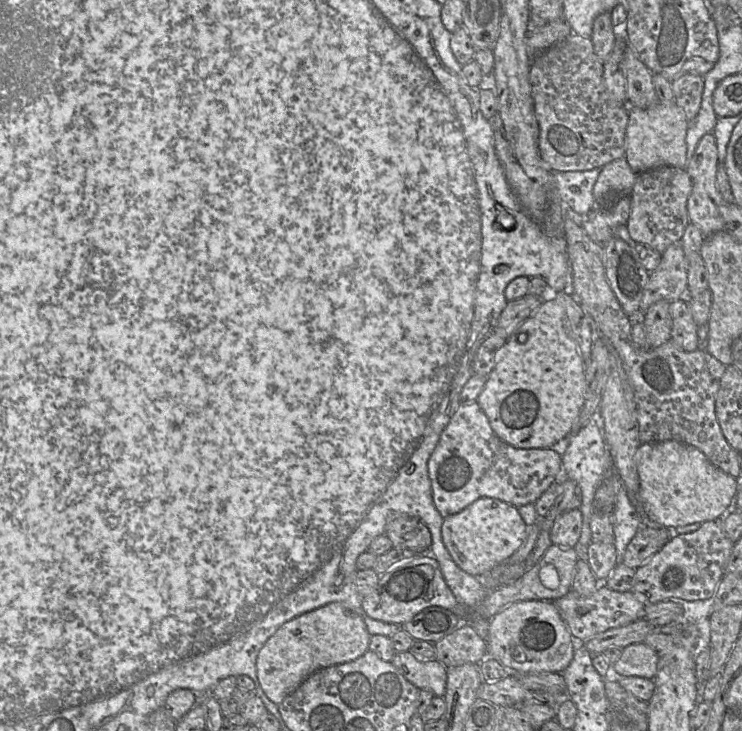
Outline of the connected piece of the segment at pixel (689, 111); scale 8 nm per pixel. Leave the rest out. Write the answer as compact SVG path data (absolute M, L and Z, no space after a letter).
M684 73L671 81L674 102L684 111L686 119L690 122L697 116L701 106L704 90L703 76Z

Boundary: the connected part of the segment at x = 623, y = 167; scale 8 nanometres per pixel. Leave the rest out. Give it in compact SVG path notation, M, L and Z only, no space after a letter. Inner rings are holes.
M626 157L603 166L593 188L596 207L603 207L620 197L630 196L637 175L632 171Z

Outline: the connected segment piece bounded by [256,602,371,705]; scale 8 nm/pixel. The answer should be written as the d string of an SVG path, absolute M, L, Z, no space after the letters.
M331 602L283 624L261 648L256 670L266 696L279 705L314 672L354 661L369 650L371 635L362 617L339 602Z

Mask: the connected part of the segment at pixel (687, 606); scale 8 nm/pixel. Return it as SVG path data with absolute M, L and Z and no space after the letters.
M714 596L712 598L695 601L680 601L684 613L679 619L686 619L697 627L698 638L695 646L695 656L710 642L710 615L715 609Z

